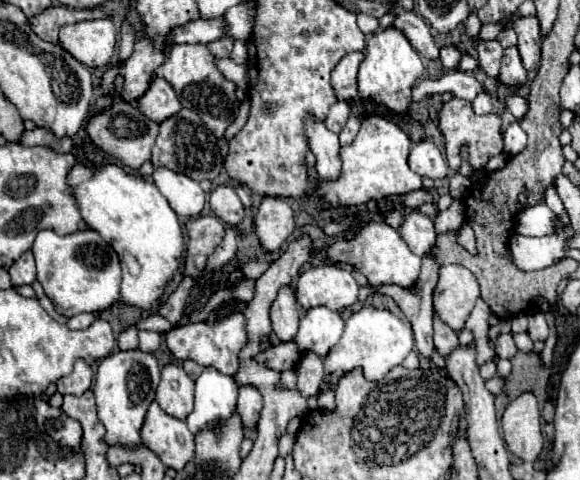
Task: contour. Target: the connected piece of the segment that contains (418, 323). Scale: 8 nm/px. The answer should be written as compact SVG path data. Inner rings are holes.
M424 256L422 260L424 260L422 274L420 274L420 280L418 280L418 286L414 292L404 294L402 290L392 290L392 286L360 288L360 300L366 300L370 292L382 292L382 294L392 296L412 324L414 338L416 338L416 350L422 356L430 358L432 350L434 350L434 342L432 342L432 290L436 288L436 280L438 280L438 264L430 256Z

